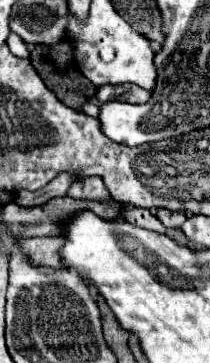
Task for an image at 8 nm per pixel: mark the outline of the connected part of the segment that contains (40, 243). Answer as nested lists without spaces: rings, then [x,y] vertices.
[[[26,238],[20,240],[20,246],[30,254],[34,264],[64,268],[64,262],[60,262],[60,246],[64,246],[64,238]]]

